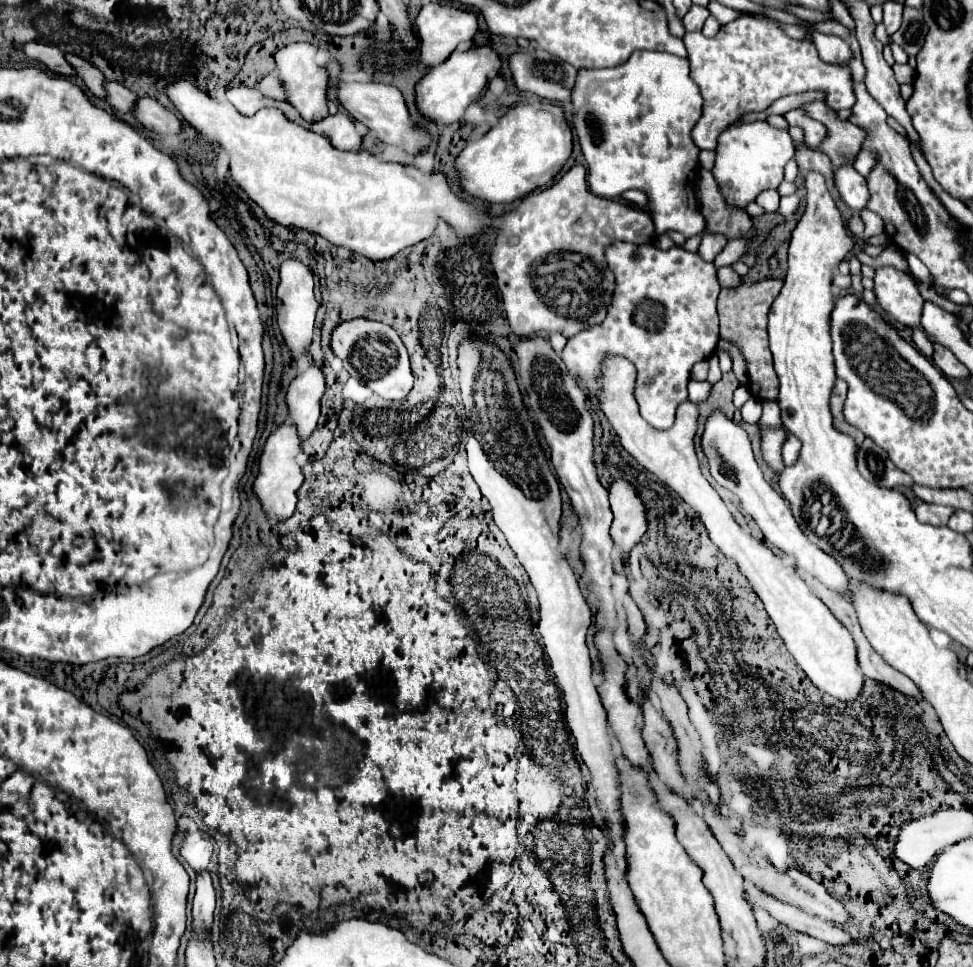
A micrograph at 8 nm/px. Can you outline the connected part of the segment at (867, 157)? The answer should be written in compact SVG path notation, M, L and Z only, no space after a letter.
M861 151L861 155L853 163L853 167L859 173L863 173L865 177L871 173L871 167L875 167L875 165L877 165L877 155L873 151Z

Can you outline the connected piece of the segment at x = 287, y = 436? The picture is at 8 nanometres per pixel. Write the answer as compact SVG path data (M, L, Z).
M285 421L279 427L273 429L273 433L269 435L265 449L261 453L261 461L259 461L259 477L255 481L255 493L261 499L263 511L271 513L271 517L275 517L277 521L283 521L287 517L293 515L295 505L297 505L297 491L301 489L305 475L297 463L297 455L301 453L301 437L295 429L293 423Z

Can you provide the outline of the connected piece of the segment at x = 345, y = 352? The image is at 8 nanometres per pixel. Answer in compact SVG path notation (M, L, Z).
M353 319L341 323L331 337L333 353L343 361L345 369L357 377L363 385L367 385L373 393L383 399L403 399L413 387L413 375L409 369L407 349L397 335L397 331L385 323L369 321L369 319Z

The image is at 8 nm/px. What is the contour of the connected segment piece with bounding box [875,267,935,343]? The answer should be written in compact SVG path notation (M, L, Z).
M893 267L877 269L875 295L877 295L875 310L885 320L894 320L907 327L921 329L931 343L935 341L921 325L921 311L925 299L921 297L915 281L911 281L905 273Z

